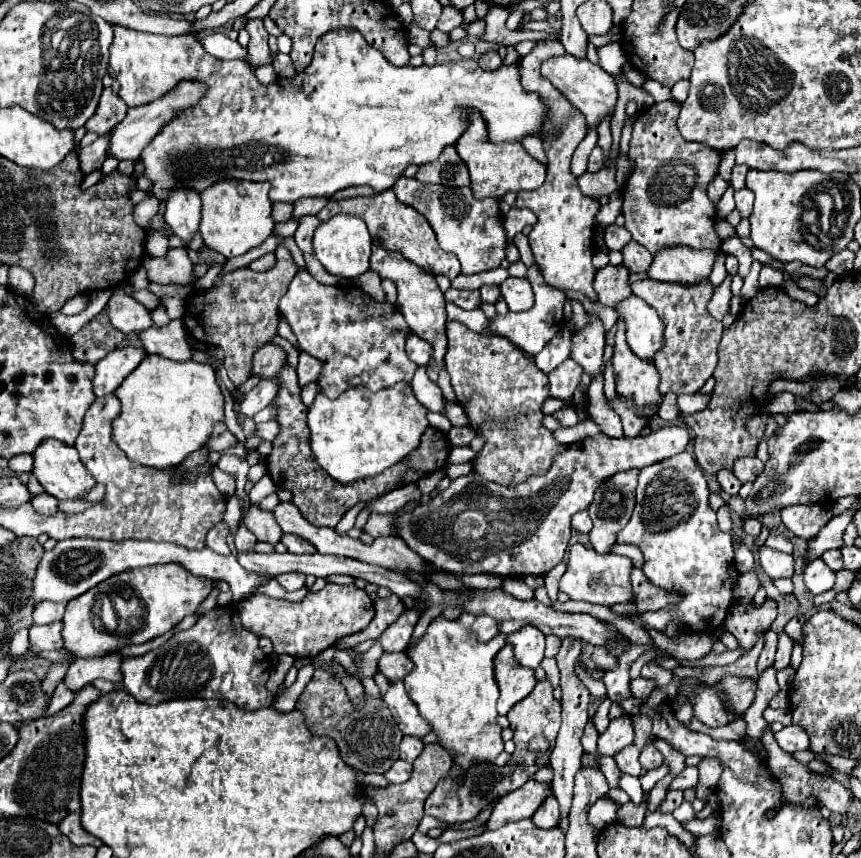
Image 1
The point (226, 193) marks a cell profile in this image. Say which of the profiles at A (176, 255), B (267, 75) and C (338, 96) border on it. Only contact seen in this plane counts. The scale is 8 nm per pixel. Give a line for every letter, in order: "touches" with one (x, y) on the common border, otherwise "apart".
A: apart
B: apart
C: touches (244, 179)

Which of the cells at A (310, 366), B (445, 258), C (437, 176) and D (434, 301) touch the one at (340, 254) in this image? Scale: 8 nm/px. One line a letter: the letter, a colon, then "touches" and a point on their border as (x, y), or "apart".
A: apart
B: touches (355, 216)
C: apart
D: touches (370, 255)

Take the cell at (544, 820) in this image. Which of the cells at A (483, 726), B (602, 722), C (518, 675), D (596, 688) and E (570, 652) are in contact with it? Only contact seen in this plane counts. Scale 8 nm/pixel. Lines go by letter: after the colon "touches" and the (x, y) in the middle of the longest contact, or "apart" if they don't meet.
A: apart
B: apart
C: apart
D: apart
E: touches (558, 805)

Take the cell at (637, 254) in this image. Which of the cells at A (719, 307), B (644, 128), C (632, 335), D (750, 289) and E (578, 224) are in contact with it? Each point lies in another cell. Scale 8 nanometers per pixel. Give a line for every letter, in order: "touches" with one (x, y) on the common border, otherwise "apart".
A: apart
B: touches (643, 246)
C: apart
D: apart
E: apart

